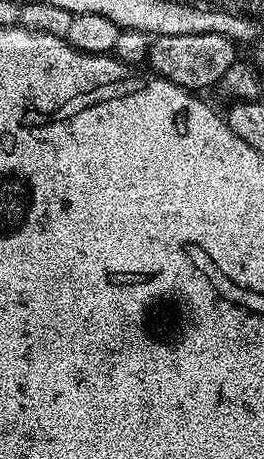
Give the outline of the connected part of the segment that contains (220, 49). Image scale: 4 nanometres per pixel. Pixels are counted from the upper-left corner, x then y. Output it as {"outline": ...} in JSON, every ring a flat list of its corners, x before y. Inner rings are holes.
{"outline":[[188,33,184,37,168,37,159,35,151,42,148,56,148,67,159,79,167,79,180,85,185,91,202,93,205,87,213,88,228,73,228,69,239,58,239,48,228,37,216,33]]}

